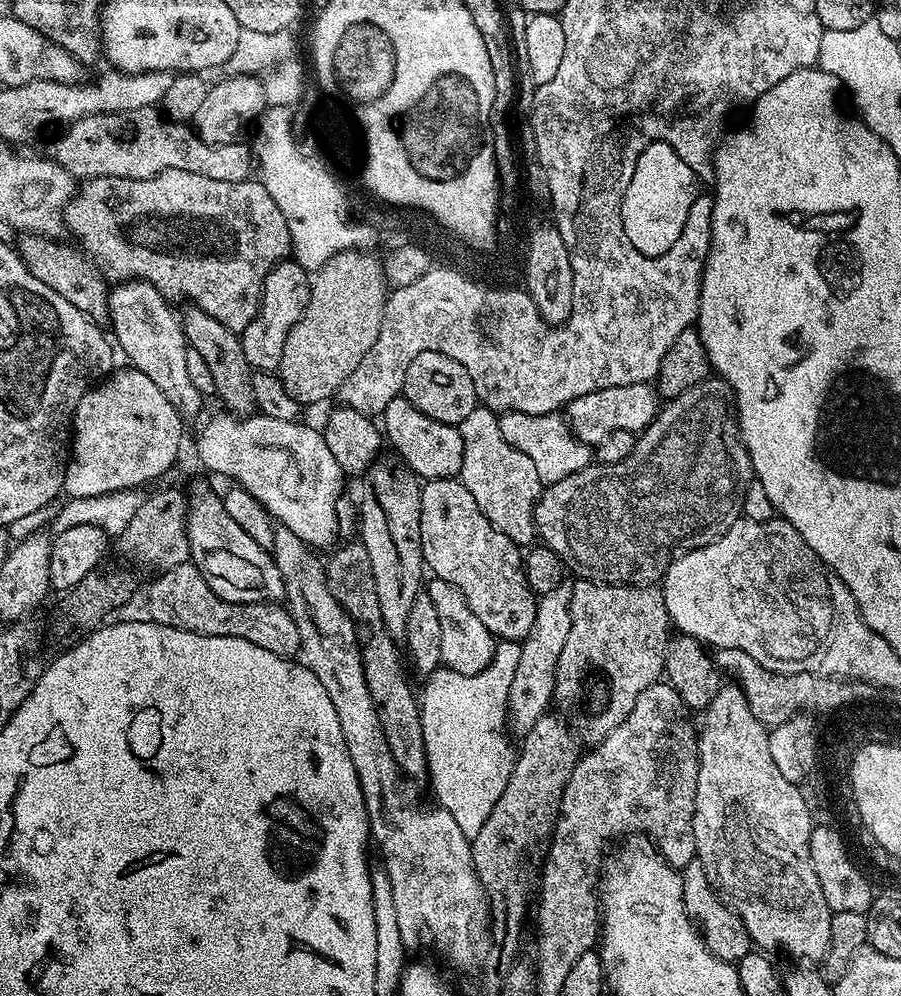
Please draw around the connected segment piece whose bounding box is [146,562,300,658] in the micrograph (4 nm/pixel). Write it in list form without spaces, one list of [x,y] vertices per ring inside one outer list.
[[[191,562],[160,572],[157,577],[148,588],[146,612],[147,619],[153,620],[156,624],[174,626],[178,630],[197,632],[203,636],[246,638],[246,642],[254,642],[254,646],[262,646],[262,650],[270,650],[270,654],[279,656],[292,658],[299,653],[300,627],[296,625],[296,619],[283,603],[226,602],[218,598],[214,590],[210,590],[204,575]]]

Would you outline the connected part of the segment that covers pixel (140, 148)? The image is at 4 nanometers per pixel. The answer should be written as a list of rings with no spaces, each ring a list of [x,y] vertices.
[[[155,107],[133,112],[99,112],[76,120],[52,145],[47,155],[77,178],[113,176],[127,180],[149,180],[173,168],[206,174],[218,182],[242,182],[254,172],[254,152],[244,142],[207,144],[187,123],[161,114]]]

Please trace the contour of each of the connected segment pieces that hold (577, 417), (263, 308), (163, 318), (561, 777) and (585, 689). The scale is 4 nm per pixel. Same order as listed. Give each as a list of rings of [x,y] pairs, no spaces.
[[[651,383],[631,384],[630,386],[610,386],[606,390],[594,390],[590,394],[582,394],[582,398],[574,398],[566,409],[566,419],[572,433],[582,443],[595,446],[614,434],[614,430],[630,430],[637,434],[644,431],[658,411],[658,392]]]
[[[295,259],[281,260],[280,263],[273,266],[270,274],[266,274],[264,292],[260,295],[260,313],[256,315],[254,322],[250,322],[250,326],[246,326],[244,332],[239,333],[242,351],[246,354],[246,362],[250,362],[253,370],[257,372],[276,372],[279,369],[282,362],[282,350],[286,347],[286,334],[290,334],[294,322],[298,322],[298,318],[302,318],[302,310],[306,310],[306,302],[310,298],[311,289],[310,274],[301,264],[296,263]]]
[[[145,280],[117,283],[108,293],[108,317],[113,332],[111,335],[119,351],[120,348],[124,351],[127,363],[146,374],[162,390],[163,397],[181,417],[189,418],[199,414],[200,407],[206,404],[206,398],[189,377],[186,366],[186,350],[189,347],[184,336],[184,325],[178,312],[168,304],[171,304],[169,297],[161,294],[153,284],[147,284]]]
[[[546,714],[542,718],[538,718],[538,722],[534,722],[534,726],[530,726],[530,730],[523,733],[521,740],[524,741],[518,744],[516,765],[510,774],[510,782],[506,782],[506,790],[502,790],[502,798],[498,798],[498,802],[494,802],[494,810],[490,810],[490,818],[486,818],[482,830],[471,840],[474,870],[478,874],[484,891],[488,893],[490,912],[494,917],[490,928],[495,939],[496,936],[500,939],[500,952],[504,956],[514,953],[516,947],[519,946],[520,931],[524,928],[524,915],[527,912],[529,915],[530,912],[528,899],[531,896],[533,899],[534,896],[533,877],[531,880],[528,876],[508,876],[508,871],[512,867],[523,866],[526,848],[536,848],[540,843],[543,845],[551,837],[552,830],[556,827],[556,816],[560,813],[560,799],[564,793],[564,787],[570,774],[574,774],[574,766],[582,755],[582,748],[576,745],[577,737],[574,735],[569,721],[563,715],[560,715],[561,717],[552,715]]]
[[[582,579],[572,584],[570,634],[558,658],[554,700],[565,708],[563,711],[574,721],[575,731],[581,737],[584,735],[589,745],[606,739],[634,710],[638,694],[665,675],[668,632],[670,621],[659,587],[596,584]]]

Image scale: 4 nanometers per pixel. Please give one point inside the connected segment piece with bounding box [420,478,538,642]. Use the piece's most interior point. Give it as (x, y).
(460, 546)

